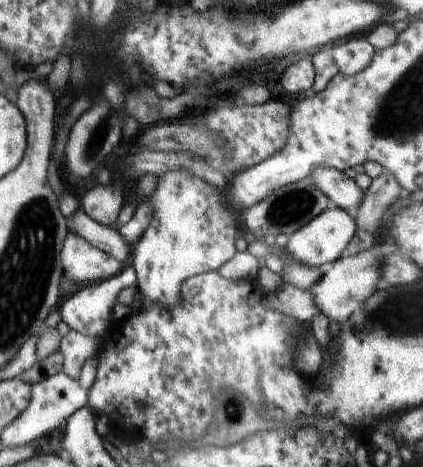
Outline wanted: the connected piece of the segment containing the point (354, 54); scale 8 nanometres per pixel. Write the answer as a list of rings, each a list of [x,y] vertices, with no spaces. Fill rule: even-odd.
[[[355,37],[344,44],[329,47],[330,54],[343,76],[355,76],[365,70],[375,54],[375,48],[365,38]]]

